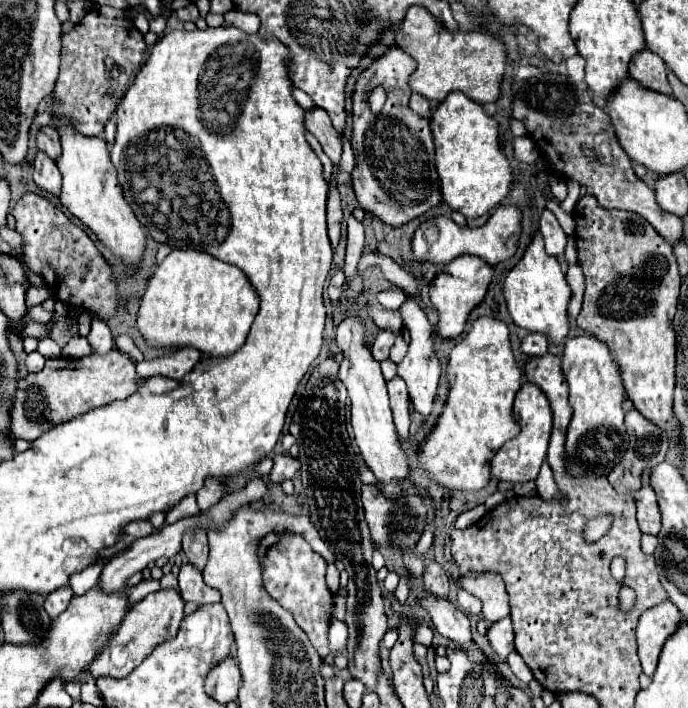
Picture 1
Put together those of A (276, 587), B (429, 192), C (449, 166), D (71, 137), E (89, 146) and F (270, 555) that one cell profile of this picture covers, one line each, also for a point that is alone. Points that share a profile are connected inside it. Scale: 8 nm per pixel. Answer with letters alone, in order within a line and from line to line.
A F
B
C
D E

